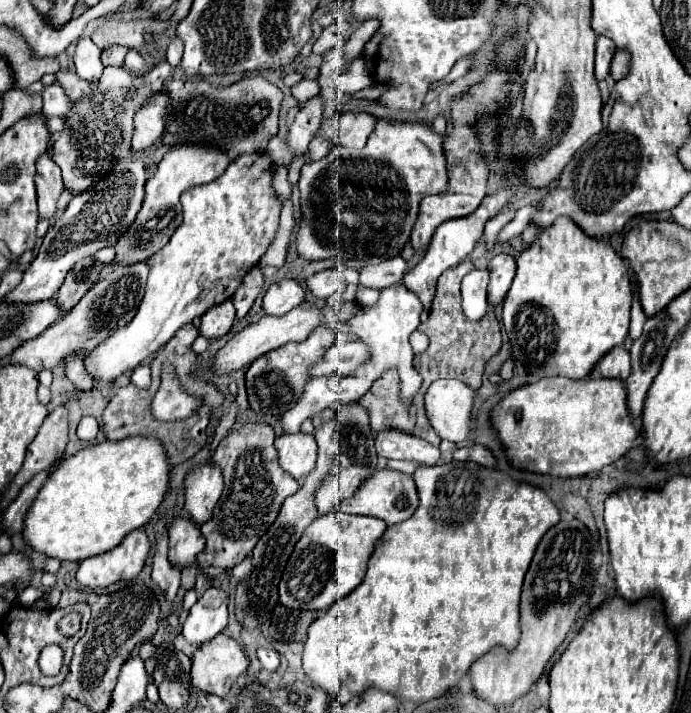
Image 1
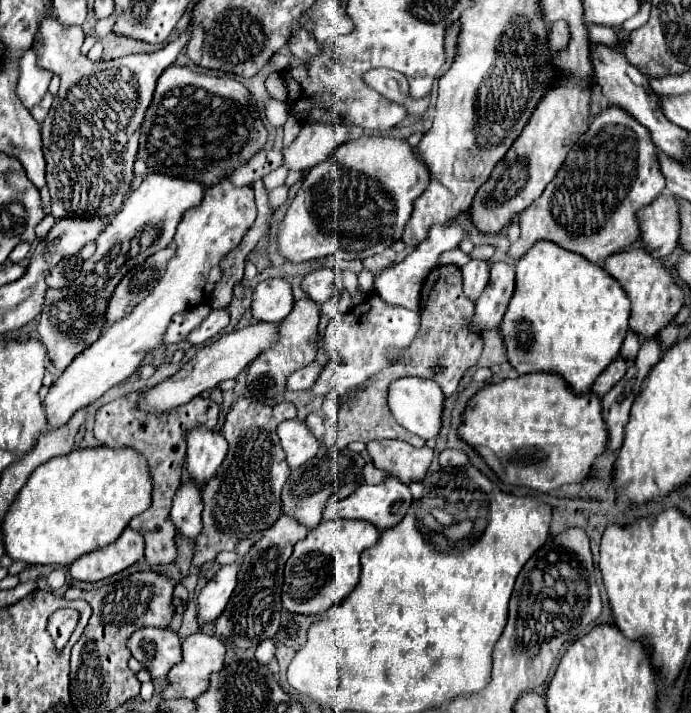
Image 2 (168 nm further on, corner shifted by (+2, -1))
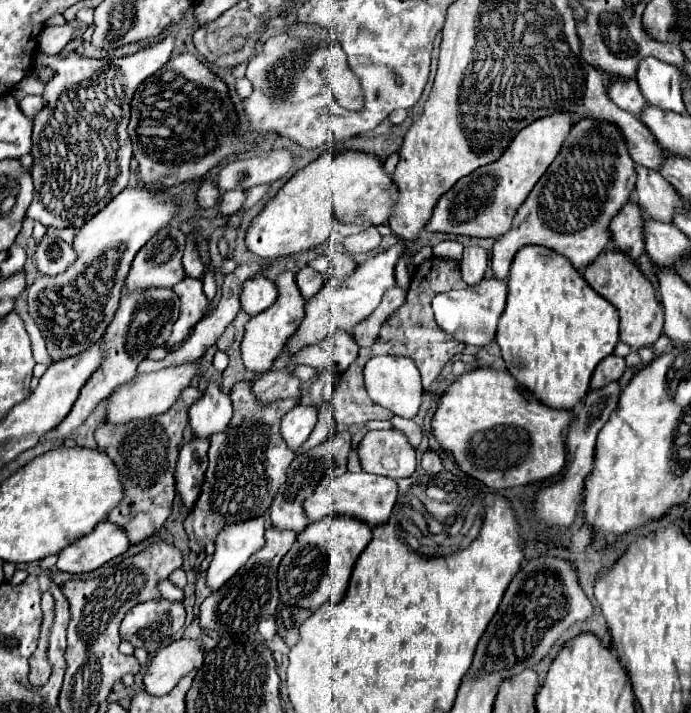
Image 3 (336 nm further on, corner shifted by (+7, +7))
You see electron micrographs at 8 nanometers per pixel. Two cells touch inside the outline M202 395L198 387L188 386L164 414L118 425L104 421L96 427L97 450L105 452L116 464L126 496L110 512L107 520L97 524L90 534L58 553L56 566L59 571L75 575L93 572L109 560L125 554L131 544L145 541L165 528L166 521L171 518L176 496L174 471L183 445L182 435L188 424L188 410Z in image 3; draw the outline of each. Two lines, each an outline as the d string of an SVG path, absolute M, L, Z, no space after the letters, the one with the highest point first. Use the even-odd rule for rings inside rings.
M188 386L164 414L118 425L104 421L96 427L97 450L105 452L116 464L126 493L124 500L110 512L107 519L126 531L132 545L162 531L168 518L171 518L176 496L174 471L183 445L182 435L188 424L188 410L202 395L198 387Z
M107 519L58 553L56 566L59 571L75 575L93 572L125 554L130 545L126 531Z

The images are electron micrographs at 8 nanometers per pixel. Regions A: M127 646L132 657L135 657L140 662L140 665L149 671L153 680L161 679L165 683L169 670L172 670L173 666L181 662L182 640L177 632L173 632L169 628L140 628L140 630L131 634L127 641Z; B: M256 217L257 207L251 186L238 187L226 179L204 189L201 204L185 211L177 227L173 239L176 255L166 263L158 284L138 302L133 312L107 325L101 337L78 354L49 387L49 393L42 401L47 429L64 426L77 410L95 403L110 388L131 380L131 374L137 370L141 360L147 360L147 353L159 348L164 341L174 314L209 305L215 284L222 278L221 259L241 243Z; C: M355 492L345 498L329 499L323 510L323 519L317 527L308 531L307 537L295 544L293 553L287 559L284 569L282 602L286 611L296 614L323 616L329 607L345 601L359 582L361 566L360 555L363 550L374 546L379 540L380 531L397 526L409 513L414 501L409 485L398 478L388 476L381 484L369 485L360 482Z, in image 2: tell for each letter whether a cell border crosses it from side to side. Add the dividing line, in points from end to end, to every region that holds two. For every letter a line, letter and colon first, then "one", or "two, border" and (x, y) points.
A: one
B: one
C: two, border (322, 520), (364, 519), (380, 530)

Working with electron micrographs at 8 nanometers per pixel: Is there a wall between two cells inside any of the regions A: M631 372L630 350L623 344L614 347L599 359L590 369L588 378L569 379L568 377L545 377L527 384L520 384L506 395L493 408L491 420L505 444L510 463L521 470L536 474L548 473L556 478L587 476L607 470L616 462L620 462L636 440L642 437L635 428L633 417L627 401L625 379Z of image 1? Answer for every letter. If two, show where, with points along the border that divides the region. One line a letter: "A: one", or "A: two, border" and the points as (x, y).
A: two, border (587, 378), (611, 377), (620, 379), (623, 382)

